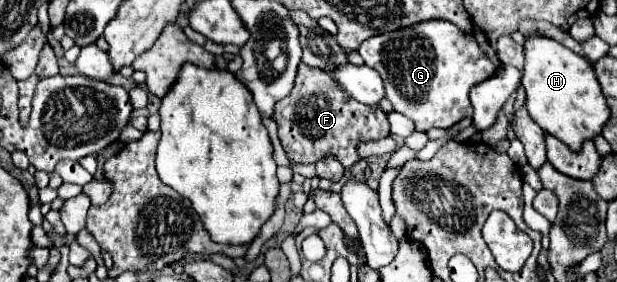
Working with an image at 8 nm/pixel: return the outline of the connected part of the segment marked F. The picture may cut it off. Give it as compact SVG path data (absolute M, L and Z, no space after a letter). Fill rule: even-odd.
M300 64L290 96L274 106L272 118L278 124L280 144L290 162L314 164L326 156L334 156L348 170L360 160L358 144L362 140L386 138L390 134L390 124L378 106L354 102L328 78L328 72Z

